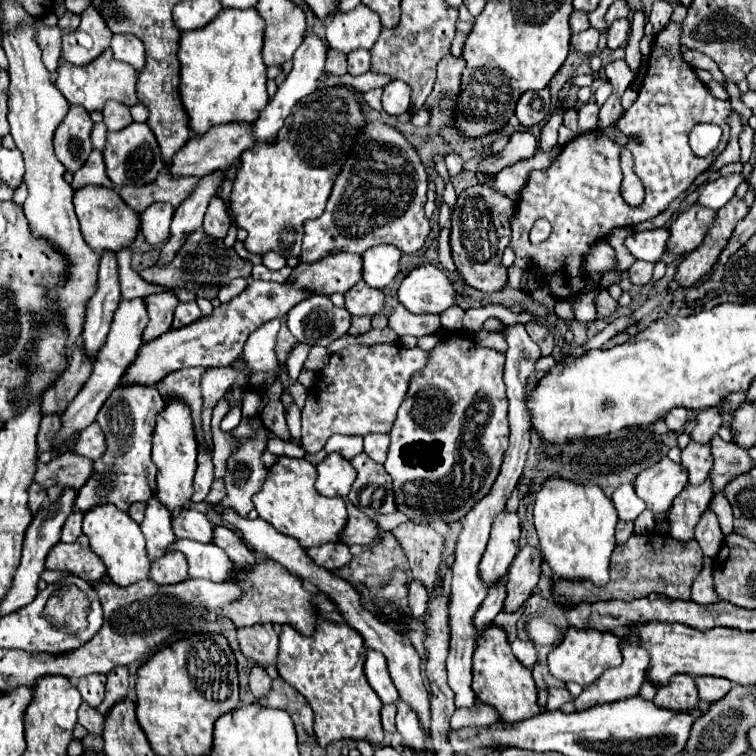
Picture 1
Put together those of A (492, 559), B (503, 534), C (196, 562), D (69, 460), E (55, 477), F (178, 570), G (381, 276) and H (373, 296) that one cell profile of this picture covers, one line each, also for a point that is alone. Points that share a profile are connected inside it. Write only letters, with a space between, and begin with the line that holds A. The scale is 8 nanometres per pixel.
A B
C
D E
F
G
H

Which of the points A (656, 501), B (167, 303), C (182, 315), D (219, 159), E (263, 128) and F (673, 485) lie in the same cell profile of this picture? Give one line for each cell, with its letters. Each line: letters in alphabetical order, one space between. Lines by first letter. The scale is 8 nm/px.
A F
B
C
D
E

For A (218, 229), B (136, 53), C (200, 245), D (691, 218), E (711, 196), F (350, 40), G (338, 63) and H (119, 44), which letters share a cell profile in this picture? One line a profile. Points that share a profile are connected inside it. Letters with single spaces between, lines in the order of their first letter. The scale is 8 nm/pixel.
A
B H
C
D
E
F
G

